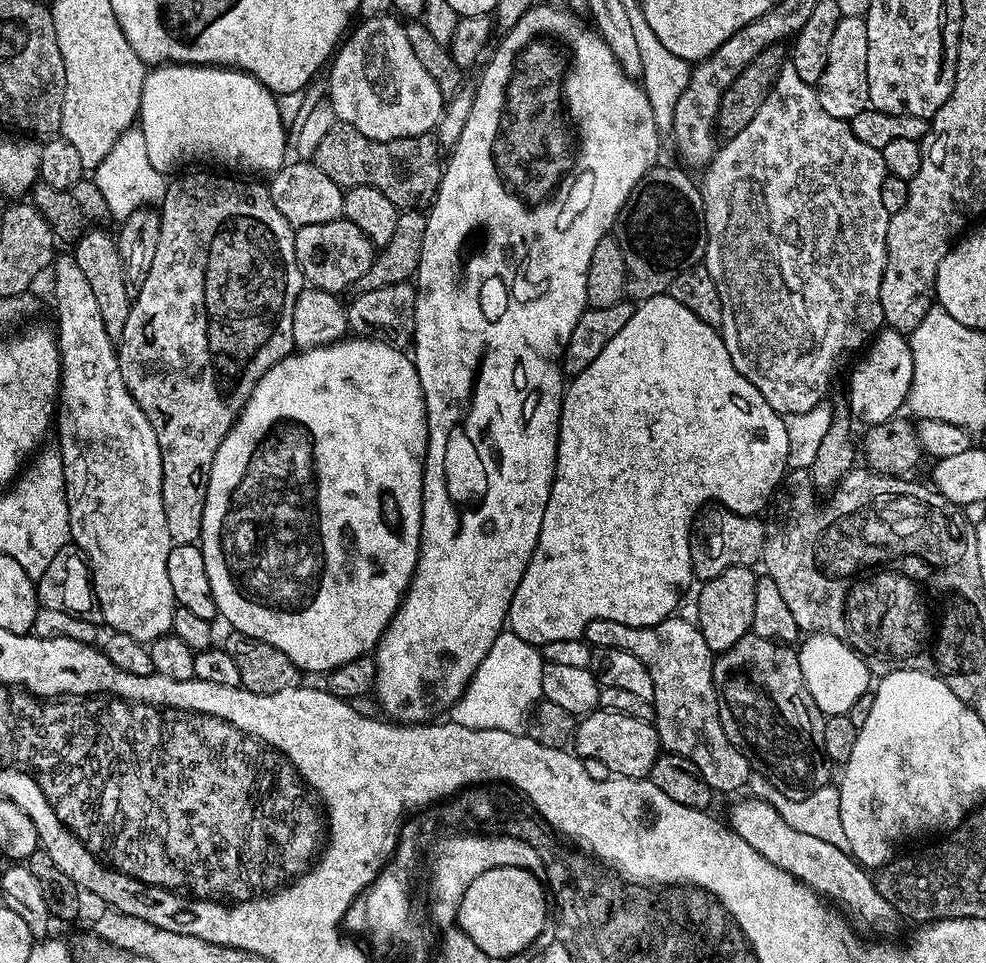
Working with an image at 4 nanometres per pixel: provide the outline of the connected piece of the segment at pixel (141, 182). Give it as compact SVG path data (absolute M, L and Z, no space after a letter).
M136 126L126 129L118 138L118 142L114 142L110 154L102 158L100 165L94 169L94 183L98 186L98 190L102 190L102 198L106 198L109 217L113 221L116 219L116 222L130 218L130 214L134 214L134 210L139 208L159 205L169 185L165 173L154 170L154 166L150 166L150 158L146 158L146 138Z

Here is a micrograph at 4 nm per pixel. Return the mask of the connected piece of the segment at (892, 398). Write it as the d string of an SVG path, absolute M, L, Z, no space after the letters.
M890 327L876 333L864 354L848 380L846 399L853 417L860 419L861 416L865 425L871 426L893 419L899 413L896 411L905 407L914 378L914 358L909 337Z

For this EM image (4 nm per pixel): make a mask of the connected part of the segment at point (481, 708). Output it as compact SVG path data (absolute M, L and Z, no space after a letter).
M507 630L501 632L500 637L494 642L494 646L490 646L486 658L482 658L478 670L474 670L460 699L452 705L450 709L451 723L458 726L470 726L474 730L520 732L525 727L530 709L542 697L542 670L545 663L541 649L537 645L522 642L522 638L518 638L513 632Z

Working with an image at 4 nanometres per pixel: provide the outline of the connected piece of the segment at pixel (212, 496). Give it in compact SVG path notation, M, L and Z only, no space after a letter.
M360 334L317 348L296 350L270 366L249 394L240 417L233 422L222 446L218 446L206 490L206 506L198 543L206 562L206 578L210 578L217 613L225 616L235 631L262 642L270 642L270 646L282 650L282 654L286 654L286 658L290 658L304 674L327 674L375 649L380 635L387 630L392 616L400 609L404 591L416 573L416 563L420 557L424 459L428 453L428 415L422 382L418 378L413 357L403 347L397 347L384 338L371 340L368 336L371 335Z

